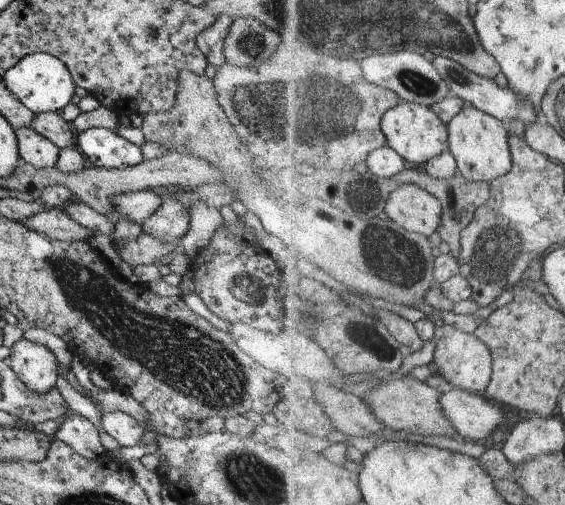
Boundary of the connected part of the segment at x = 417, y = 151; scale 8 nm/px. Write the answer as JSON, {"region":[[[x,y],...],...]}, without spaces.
{"region":[[[402,101],[382,117],[382,130],[387,143],[395,149],[406,162],[424,165],[435,156],[449,150],[449,132],[446,123],[428,105]]]}

